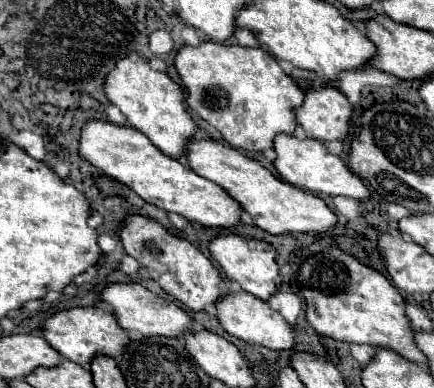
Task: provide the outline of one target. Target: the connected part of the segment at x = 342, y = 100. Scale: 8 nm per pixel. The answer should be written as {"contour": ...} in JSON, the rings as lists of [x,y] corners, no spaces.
{"contour":[[[336,87],[308,91],[296,111],[306,135],[318,141],[342,141],[348,137],[352,105]]]}

